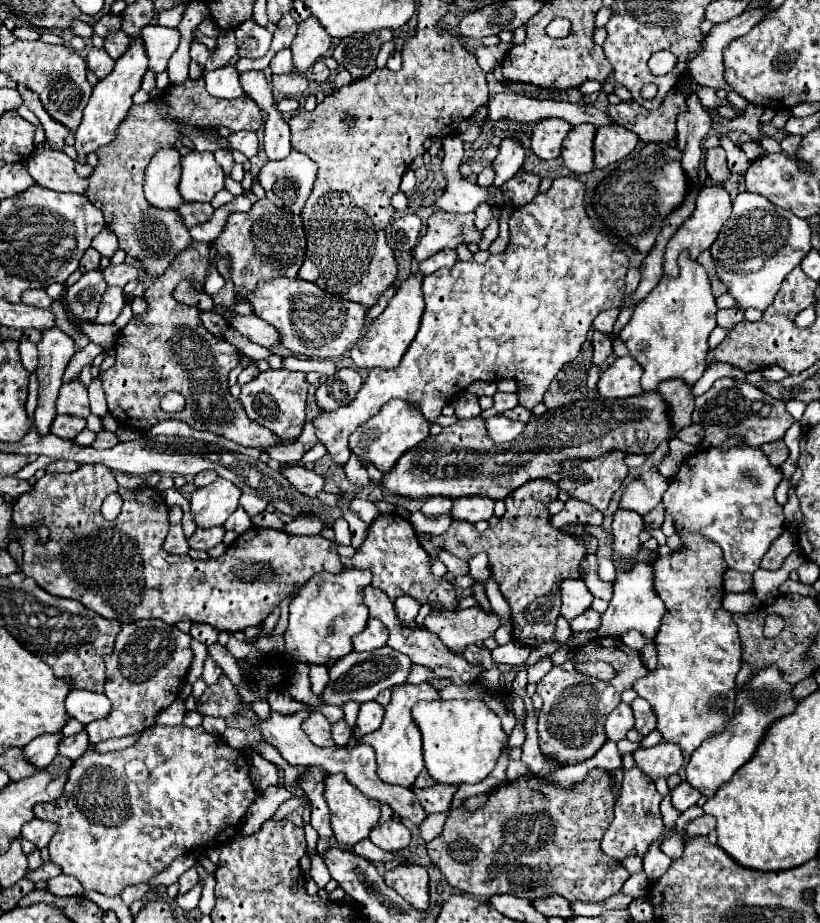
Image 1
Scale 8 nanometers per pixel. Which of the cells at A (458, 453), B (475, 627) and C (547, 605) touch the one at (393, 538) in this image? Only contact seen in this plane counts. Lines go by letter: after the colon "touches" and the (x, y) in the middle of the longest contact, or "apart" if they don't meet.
A: apart
B: touches (445, 609)
C: touches (424, 549)

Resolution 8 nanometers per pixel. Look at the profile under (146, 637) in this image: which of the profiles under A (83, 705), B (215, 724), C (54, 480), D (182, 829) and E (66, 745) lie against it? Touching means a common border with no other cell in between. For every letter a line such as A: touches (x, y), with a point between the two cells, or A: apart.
A: touches (108, 711)
B: apart
C: touches (149, 618)
D: touches (147, 726)
E: touches (87, 736)

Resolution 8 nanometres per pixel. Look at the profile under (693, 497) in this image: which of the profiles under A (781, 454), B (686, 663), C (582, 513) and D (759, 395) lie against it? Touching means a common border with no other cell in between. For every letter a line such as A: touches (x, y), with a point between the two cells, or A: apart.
A: touches (767, 459)
B: touches (709, 540)
C: apart
D: touches (732, 446)

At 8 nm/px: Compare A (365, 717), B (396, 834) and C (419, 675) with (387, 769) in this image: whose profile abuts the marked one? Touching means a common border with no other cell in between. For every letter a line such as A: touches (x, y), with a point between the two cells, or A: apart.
A: touches (373, 730)
B: apart
C: touches (416, 684)

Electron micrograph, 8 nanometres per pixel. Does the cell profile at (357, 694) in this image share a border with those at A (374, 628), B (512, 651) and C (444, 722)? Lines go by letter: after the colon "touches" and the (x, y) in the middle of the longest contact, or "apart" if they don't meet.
A: touches (369, 650)
B: apart
C: apart

